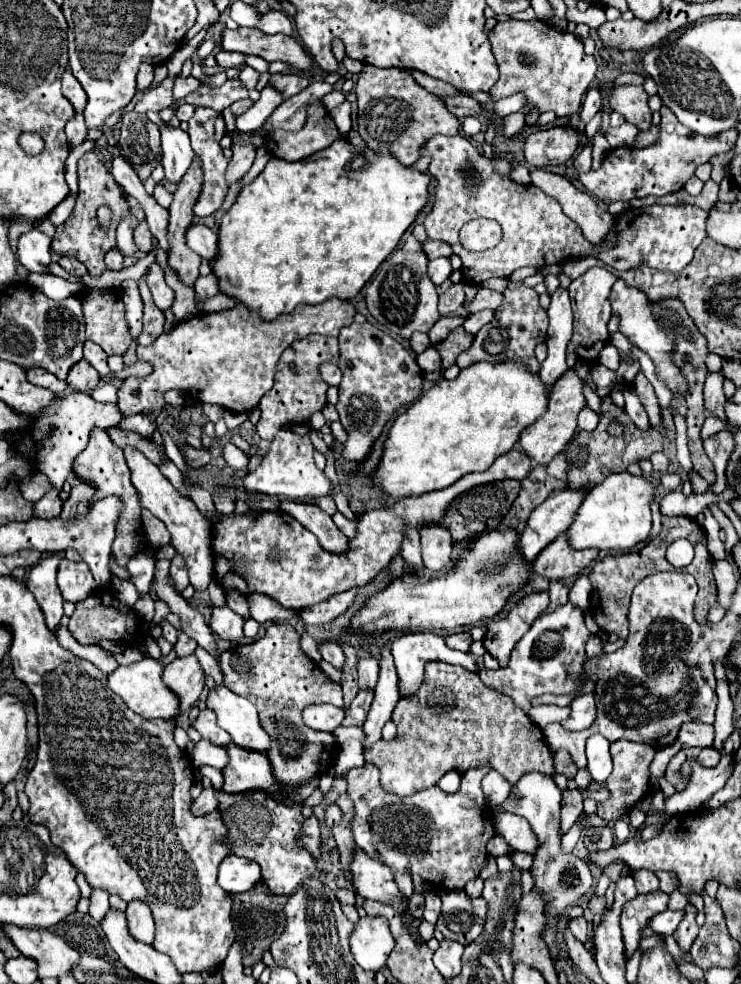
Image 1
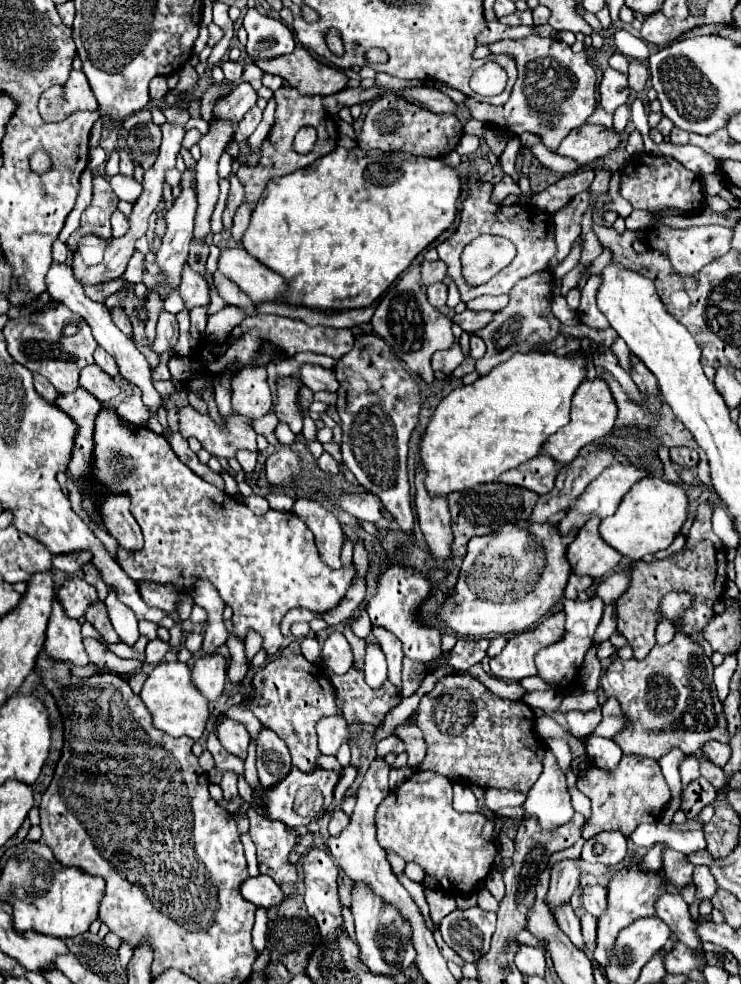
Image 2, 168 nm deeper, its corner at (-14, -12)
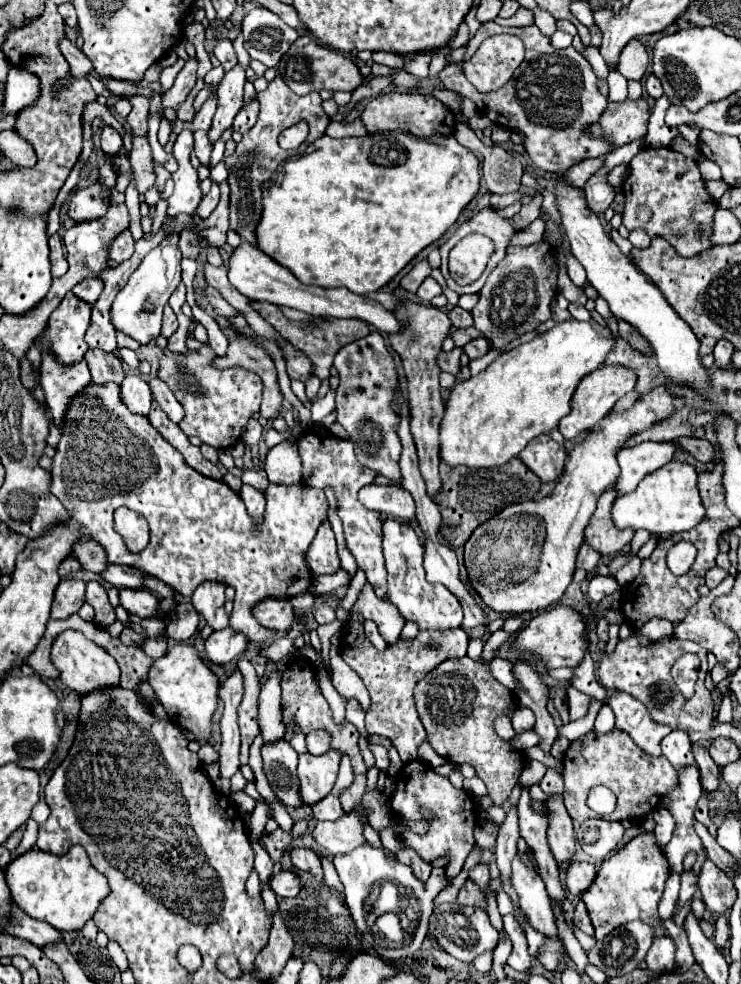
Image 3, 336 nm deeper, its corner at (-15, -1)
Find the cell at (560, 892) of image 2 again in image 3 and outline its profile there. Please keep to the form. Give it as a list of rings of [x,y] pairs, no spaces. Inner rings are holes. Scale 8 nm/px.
[[[552,796],[548,800],[550,822],[548,822],[548,846],[556,862],[570,862],[576,854],[576,838],[572,830],[572,818],[568,816],[562,796]]]

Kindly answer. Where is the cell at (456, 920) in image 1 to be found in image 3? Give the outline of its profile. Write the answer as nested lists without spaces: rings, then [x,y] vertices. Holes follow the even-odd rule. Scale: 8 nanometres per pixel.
[[[440,904],[430,916],[430,930],[444,946],[444,950],[462,962],[472,962],[478,954],[494,950],[494,946],[498,944],[498,930],[492,928],[490,918],[482,908],[460,906],[460,904]]]

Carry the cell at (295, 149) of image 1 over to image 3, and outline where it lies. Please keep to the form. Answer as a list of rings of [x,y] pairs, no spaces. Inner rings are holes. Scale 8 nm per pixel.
[[[276,76],[264,92],[258,92],[258,100],[260,100],[260,116],[258,116],[256,124],[242,136],[242,140],[236,146],[236,152],[230,158],[226,158],[228,184],[230,184],[230,190],[232,190],[230,192],[230,228],[236,230],[250,244],[256,244],[254,228],[256,228],[256,224],[260,220],[260,212],[262,212],[260,194],[256,194],[256,190],[262,186],[262,182],[270,180],[274,168],[278,168],[286,158],[290,158],[292,154],[302,154],[302,150],[308,144],[312,144],[314,140],[324,136],[326,126],[330,124],[330,118],[326,116],[326,112],[322,108],[320,94],[310,92],[306,96],[296,96],[288,88],[288,84],[282,80],[282,76]],[[298,120],[306,120],[310,124],[310,134],[308,134],[304,146],[298,148],[296,152],[282,150],[278,146],[280,132],[294,126]]]

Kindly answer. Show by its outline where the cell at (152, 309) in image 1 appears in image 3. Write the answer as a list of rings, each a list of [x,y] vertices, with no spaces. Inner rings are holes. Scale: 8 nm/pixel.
[[[170,306],[164,308],[164,320],[162,320],[162,336],[164,338],[170,338],[178,328],[178,320],[176,320],[176,314]]]

